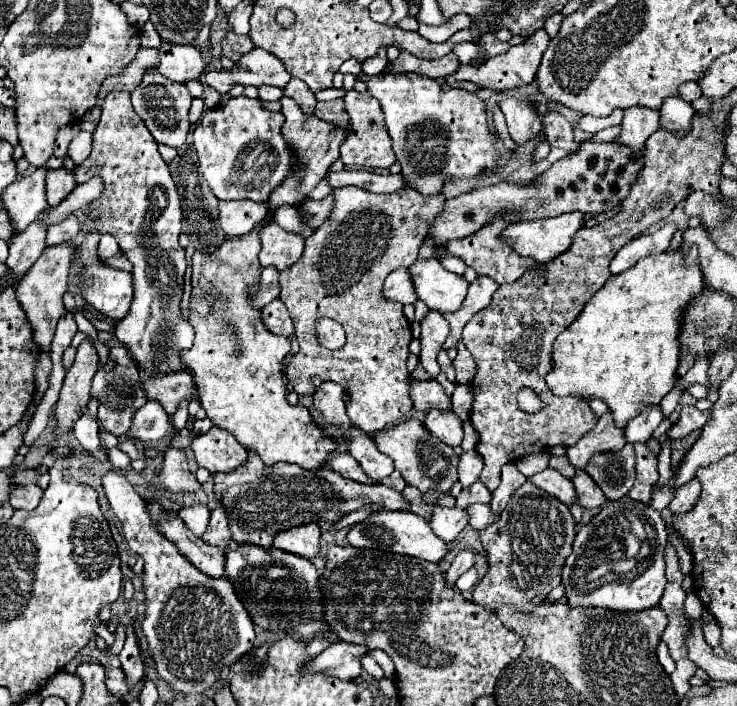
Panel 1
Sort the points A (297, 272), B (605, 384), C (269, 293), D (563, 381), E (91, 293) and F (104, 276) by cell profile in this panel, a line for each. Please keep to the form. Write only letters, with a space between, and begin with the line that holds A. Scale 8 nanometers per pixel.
A
B D
C
E F

